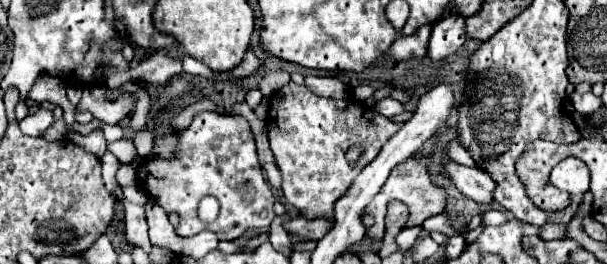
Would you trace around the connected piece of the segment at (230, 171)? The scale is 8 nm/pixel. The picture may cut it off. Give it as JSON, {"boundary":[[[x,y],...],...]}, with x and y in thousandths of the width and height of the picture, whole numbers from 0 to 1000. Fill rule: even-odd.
{"boundary":[[[348,420],[325,428],[318,473],[298,496],[285,602],[229,602],[226,693],[252,769],[272,792],[272,807],[295,814],[295,852],[288,867],[295,898],[318,898],[344,867],[357,883],[364,913],[384,913],[407,867],[440,867],[453,822],[453,739],[440,670],[433,670],[414,481],[397,436],[361,436]],[[338,739],[357,746],[364,777],[361,822],[344,852],[325,822],[325,777]]]}

